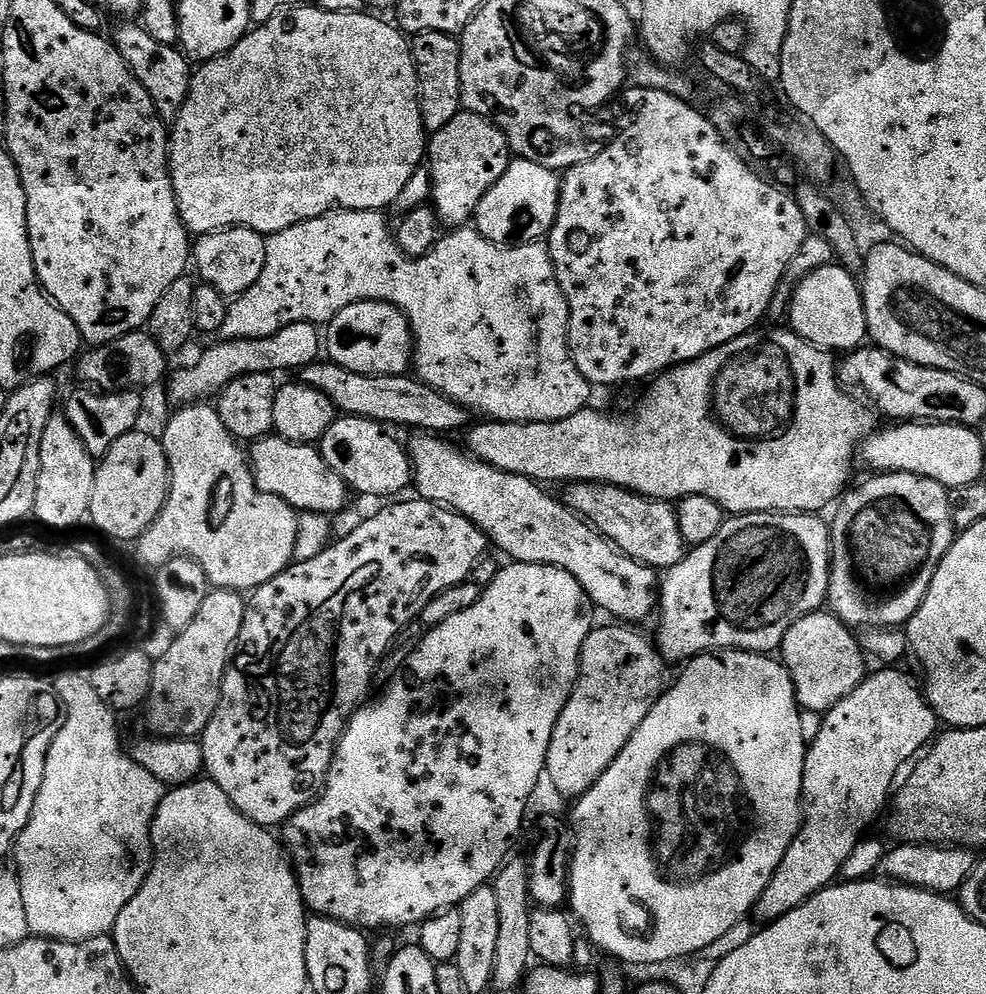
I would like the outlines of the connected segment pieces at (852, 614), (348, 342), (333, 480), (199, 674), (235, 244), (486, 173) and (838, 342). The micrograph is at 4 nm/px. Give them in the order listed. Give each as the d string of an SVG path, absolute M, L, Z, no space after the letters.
M886 472L871 478L843 493L840 509L830 520L832 565L826 604L832 615L853 630L896 630L907 625L922 606L940 559L948 553L958 533L950 518L948 489L938 482L909 472Z
M359 300L357 304L346 306L326 325L326 356L329 361L354 374L363 376L402 376L409 371L414 360L412 330L403 312L393 304L383 304L377 300Z
M269 434L263 440L255 441L251 448L252 477L258 490L274 494L274 498L282 498L300 514L333 514L332 512L340 512L347 506L350 489L342 477L330 470L330 466L322 458L319 447L295 444L293 440L284 440L281 436Z
M223 590L209 591L208 597L202 602L202 610L175 637L176 640L161 654L152 666L152 681L148 691L148 699L143 705L142 713L148 719L148 728L156 738L196 738L203 733L208 725L216 701L220 699L220 684L224 681L224 670L228 667L236 647L236 639L242 630L244 606L246 600L241 593Z
M224 228L221 232L199 237L191 245L190 260L194 268L196 264L196 272L203 283L226 298L235 298L258 282L258 274L262 274L262 266L266 266L267 245L268 241L261 233L249 228Z
M461 110L453 120L446 122L446 126L442 126L442 130L431 133L426 144L426 160L432 174L431 203L435 207L436 218L445 229L455 230L465 227L475 217L478 202L482 202L482 198L496 185L498 178L506 174L510 149L508 139L497 124L491 124L486 118L473 112Z
M835 263L828 264L825 268L819 268L814 270L809 276L803 276L800 281L795 285L796 289L791 289L790 292L790 303L786 313L786 320L789 320L791 331L797 332L807 344L814 344L817 348L821 350L827 350L833 354L847 354L863 345L865 343L868 327L866 326L866 316L864 314L864 298L862 295L861 285L858 283L851 271L843 266L837 266Z

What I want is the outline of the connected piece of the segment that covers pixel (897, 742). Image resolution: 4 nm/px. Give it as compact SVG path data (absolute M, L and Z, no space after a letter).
M888 666L880 670L884 672L876 672L873 676L872 673L865 675L864 681L852 693L823 713L821 720L824 721L821 722L816 737L813 740L811 737L804 759L800 829L790 850L786 850L786 858L782 858L770 886L766 886L762 898L756 903L754 916L757 921L771 922L790 914L790 910L802 906L802 902L829 887L840 876L846 858L850 858L865 835L864 824L870 823L883 810L887 800L889 803L890 793L893 791L892 779L895 778L896 771L907 760L915 761L921 749L937 735L938 717L932 711L925 693L912 685L910 677L903 676L896 670L895 667Z

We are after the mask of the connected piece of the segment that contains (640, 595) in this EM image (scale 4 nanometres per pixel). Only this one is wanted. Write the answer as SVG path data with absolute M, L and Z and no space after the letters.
M416 434L416 436L412 440L412 448L410 444L410 459L412 462L412 478L414 481L414 489L416 488L415 495L419 497L421 500L426 500L430 504L439 504L441 508L449 508L452 512L456 512L459 516L464 516L471 522L471 524L476 524L479 526L480 531L484 533L485 536L488 537L489 541L493 545L496 544L501 548L502 551L508 555L507 559L512 562L519 562L521 564L545 564L546 566L554 566L555 568L561 568L562 570L566 570L576 579L578 582L578 586L582 586L582 590L593 602L593 605L597 609L600 608L604 612L609 612L612 616L617 616L617 621L627 622L629 625L636 626L636 623L639 620L644 620L648 615L655 613L658 608L658 572L655 568L650 568L646 564L640 564L634 558L630 558L627 556L625 552L620 552L616 549L615 544L611 544L606 537L600 535L599 532L596 531L595 528L592 527L591 524L588 523L587 520L579 517L576 513L572 512L568 508L565 508L563 503L559 499L556 500L552 496L547 496L546 493L543 492L541 485L537 483L535 480L527 480L525 476L515 476L514 474L510 474L509 472L503 472L502 470L498 470L494 466L490 466L489 464L484 464L482 461L477 460L475 456L469 454L467 451L461 450L459 452L458 449L455 448L452 444L447 444L447 439L441 438L436 434Z

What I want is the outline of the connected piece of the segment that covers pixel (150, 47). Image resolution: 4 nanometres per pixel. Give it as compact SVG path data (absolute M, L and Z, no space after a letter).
M120 22L114 35L114 43L118 54L130 66L134 78L142 82L146 94L150 94L150 102L154 102L156 113L165 122L175 122L182 106L188 97L188 91L192 85L194 75L193 65L179 47L171 44L163 44L154 38L139 23Z

